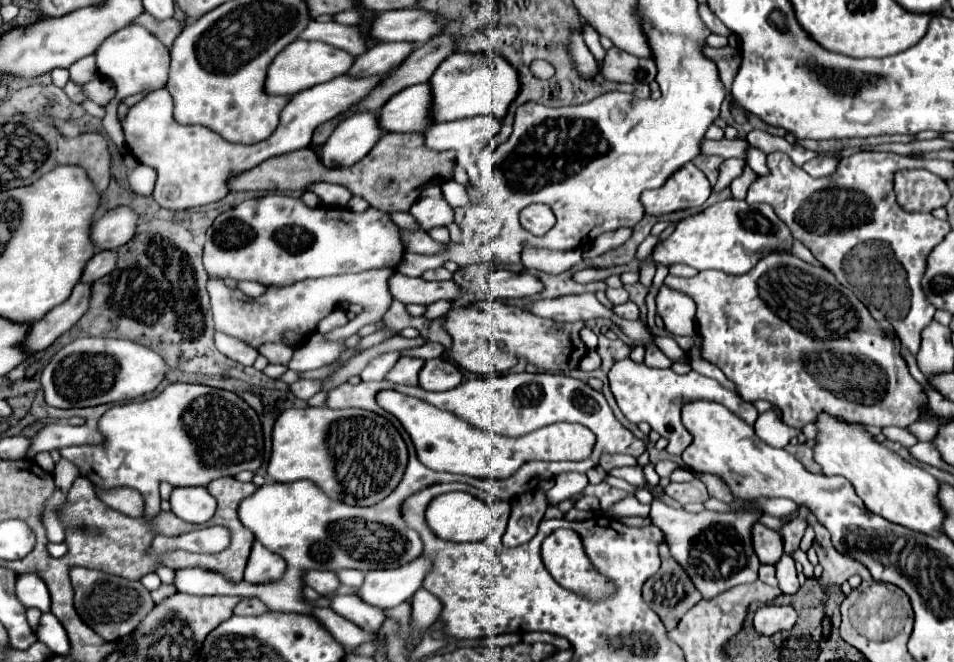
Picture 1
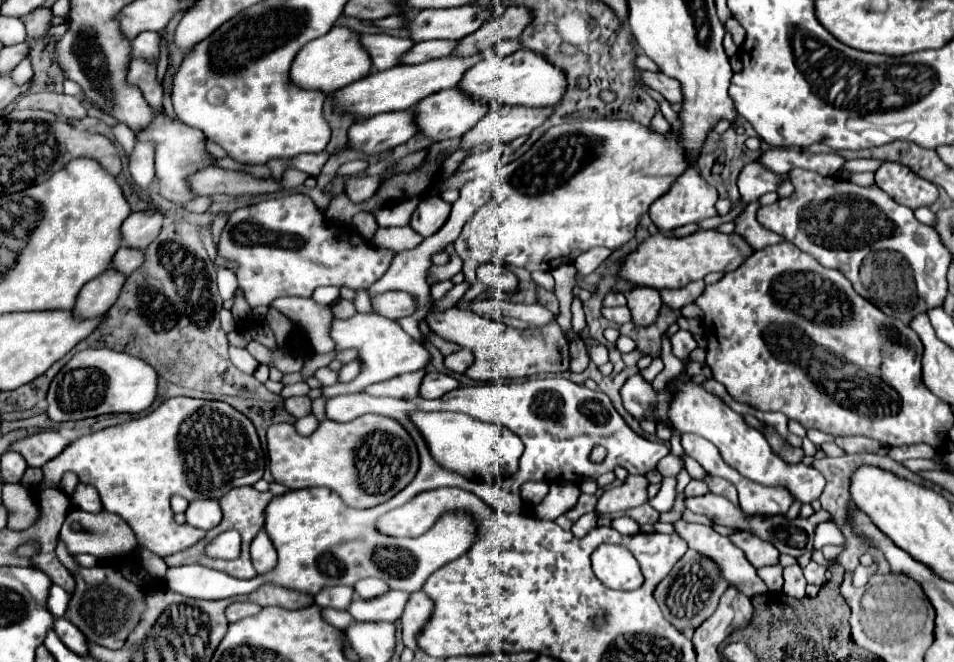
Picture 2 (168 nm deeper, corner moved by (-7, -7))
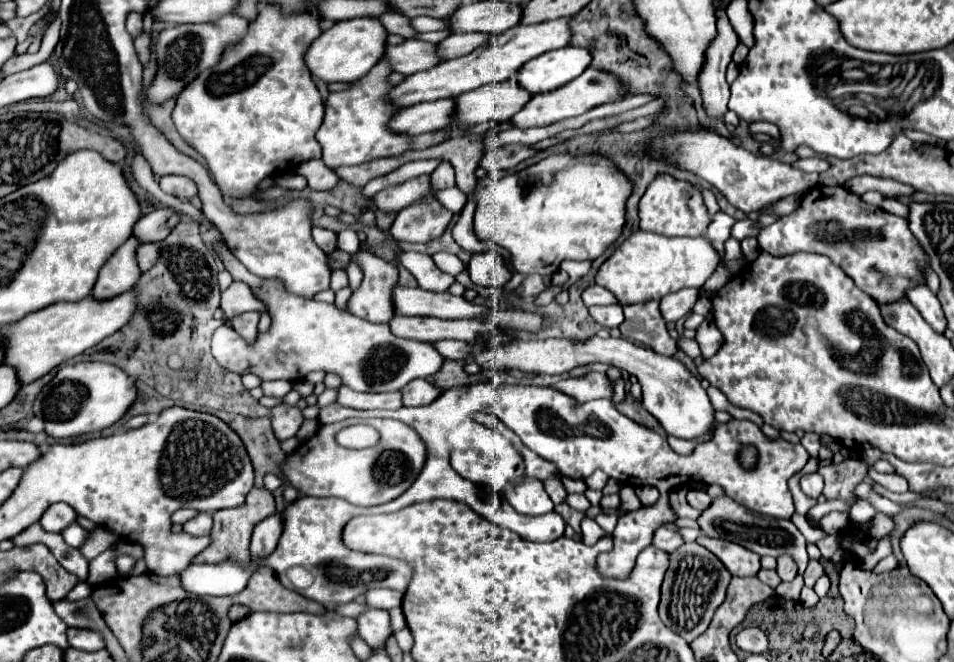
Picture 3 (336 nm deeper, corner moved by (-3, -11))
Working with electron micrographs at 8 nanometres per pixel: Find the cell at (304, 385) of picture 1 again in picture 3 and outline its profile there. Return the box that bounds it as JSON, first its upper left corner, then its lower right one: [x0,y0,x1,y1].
[272,405,302,441]

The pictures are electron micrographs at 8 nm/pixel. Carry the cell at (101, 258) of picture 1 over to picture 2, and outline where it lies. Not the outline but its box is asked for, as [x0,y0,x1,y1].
[112,247,142,275]

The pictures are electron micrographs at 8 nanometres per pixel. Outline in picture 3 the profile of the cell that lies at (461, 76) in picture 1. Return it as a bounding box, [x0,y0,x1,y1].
[516,47,592,95]

